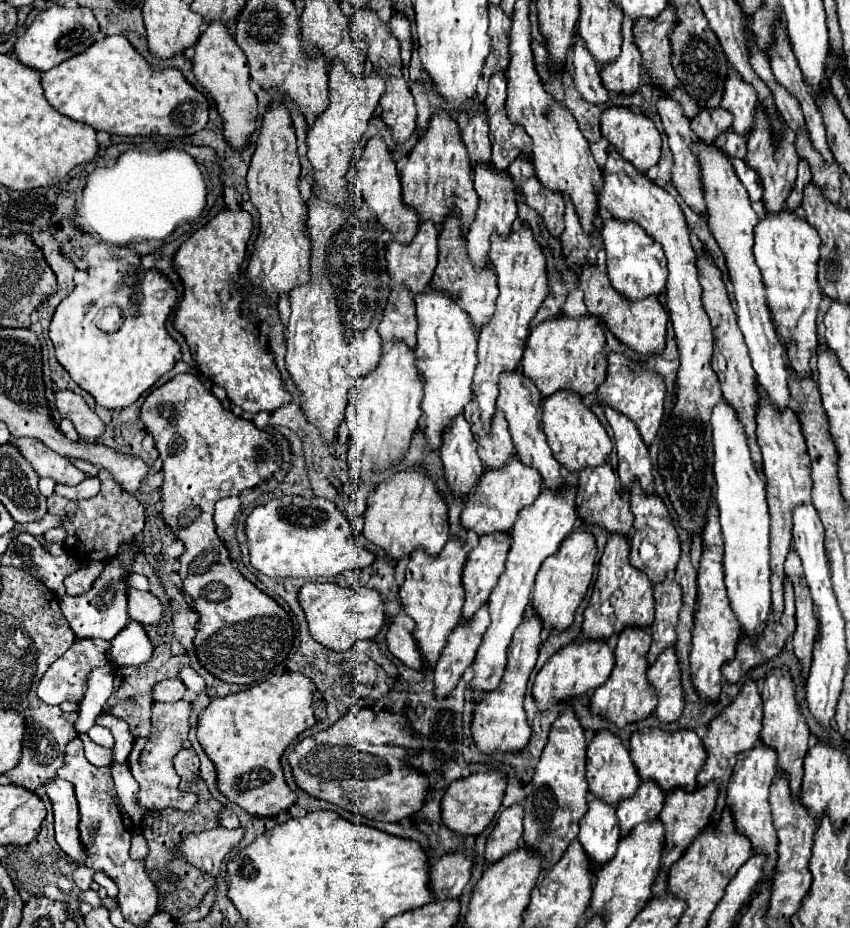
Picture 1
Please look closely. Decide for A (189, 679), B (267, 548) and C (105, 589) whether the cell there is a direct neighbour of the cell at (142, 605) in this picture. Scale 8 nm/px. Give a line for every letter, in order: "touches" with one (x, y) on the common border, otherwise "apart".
A: apart
B: apart
C: touches (125, 604)

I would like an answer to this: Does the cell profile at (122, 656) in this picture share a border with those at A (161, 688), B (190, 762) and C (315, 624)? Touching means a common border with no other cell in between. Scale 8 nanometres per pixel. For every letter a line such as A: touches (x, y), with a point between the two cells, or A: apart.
A: apart
B: apart
C: apart

